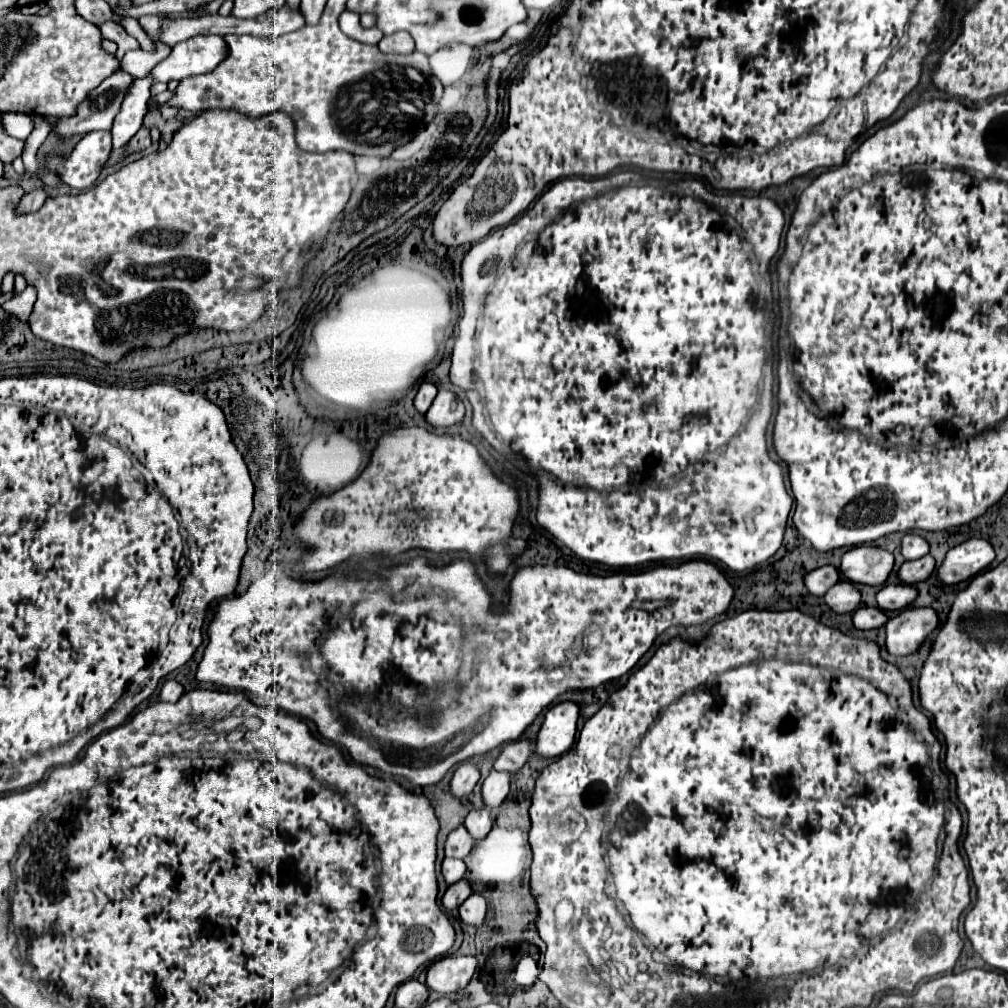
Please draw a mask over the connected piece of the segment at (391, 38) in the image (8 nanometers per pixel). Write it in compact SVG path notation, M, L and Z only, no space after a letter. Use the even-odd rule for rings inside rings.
M403 30L397 32L397 34L383 36L377 46L385 54L409 54L409 52L415 50L415 44L413 44L411 34L409 32L403 32Z

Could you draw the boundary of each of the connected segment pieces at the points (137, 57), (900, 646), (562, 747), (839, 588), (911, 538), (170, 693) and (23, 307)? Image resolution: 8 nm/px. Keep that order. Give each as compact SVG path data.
M157 42L157 50L154 53L142 49L127 52L122 58L119 70L124 70L135 78L144 78L157 63L169 55L161 54L161 48L169 50L170 54L171 49L162 42Z
M909 606L897 616L889 618L887 630L887 650L893 656L907 656L921 648L925 638L939 626L939 616L933 608Z
M565 700L555 704L547 710L543 726L537 734L535 752L545 758L565 754L573 742L577 732L577 718L579 718L579 704Z
M841 580L825 594L825 602L837 614L855 612L861 606L861 592L857 590L855 584L851 584L847 580Z
M905 534L903 542L901 542L901 554L905 556L905 560L917 560L925 554L929 554L929 544L927 540L923 540L919 534Z
M165 680L163 688L161 688L161 700L177 702L181 694L183 694L183 686L177 680Z
M29 284L21 294L13 296L9 302L5 302L5 304L3 304L3 308L5 308L9 314L17 316L21 322L27 322L27 318L29 318L31 310L33 310L35 298L37 298L37 290L35 290L35 286L31 286L31 284Z

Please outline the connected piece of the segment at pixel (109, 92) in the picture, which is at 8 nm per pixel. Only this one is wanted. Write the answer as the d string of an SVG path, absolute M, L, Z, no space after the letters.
M115 72L105 78L89 96L77 106L73 116L59 118L55 124L55 134L61 138L87 134L93 130L109 130L113 118L121 110L121 98L125 86L129 86L133 78L125 72Z

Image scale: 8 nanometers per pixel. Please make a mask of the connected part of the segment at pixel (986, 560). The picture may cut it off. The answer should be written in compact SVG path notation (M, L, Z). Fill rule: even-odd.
M971 538L947 552L937 574L945 584L959 584L985 570L993 560L993 546L983 538Z

